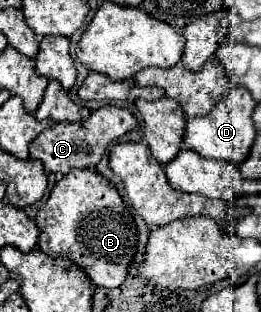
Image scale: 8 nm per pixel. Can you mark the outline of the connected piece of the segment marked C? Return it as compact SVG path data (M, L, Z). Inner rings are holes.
M102 106L94 110L84 122L52 124L48 130L38 134L30 144L30 158L40 160L46 172L68 174L74 168L94 168L108 146L134 128L138 128L138 120L128 110L118 106Z

